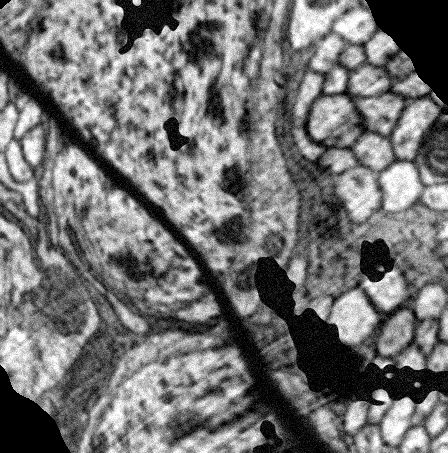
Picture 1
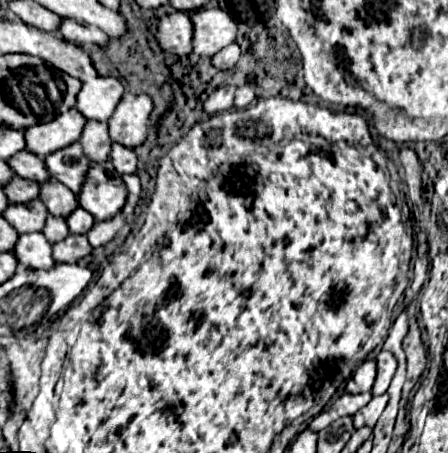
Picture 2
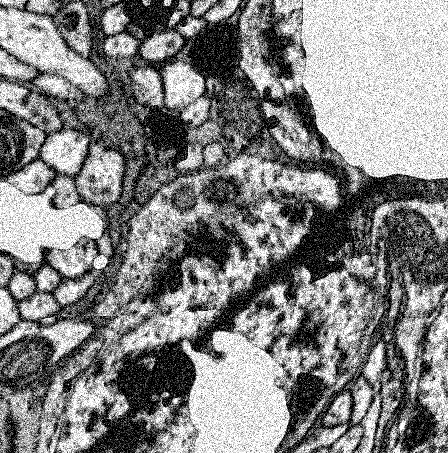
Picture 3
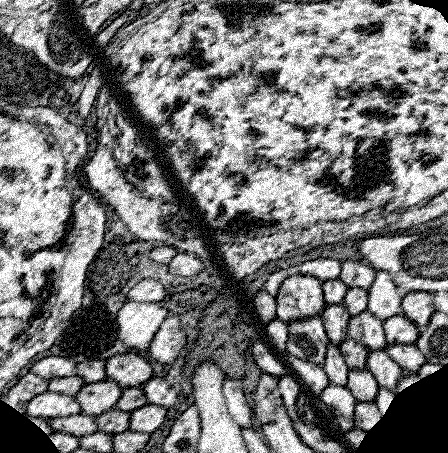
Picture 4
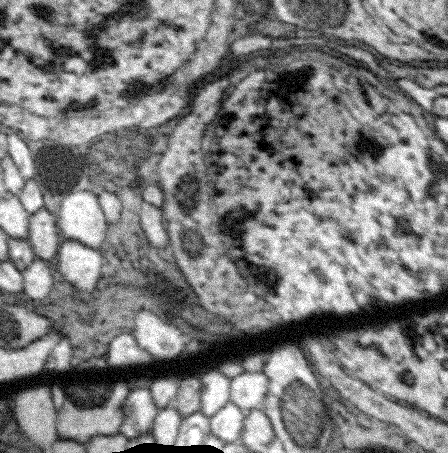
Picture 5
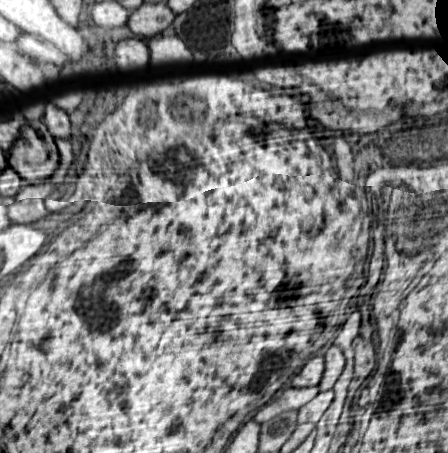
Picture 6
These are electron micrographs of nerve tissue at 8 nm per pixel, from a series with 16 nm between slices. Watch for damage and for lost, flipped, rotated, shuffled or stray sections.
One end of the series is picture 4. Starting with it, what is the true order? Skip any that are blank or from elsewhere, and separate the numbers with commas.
4, 3, 6, 2, 1, 5

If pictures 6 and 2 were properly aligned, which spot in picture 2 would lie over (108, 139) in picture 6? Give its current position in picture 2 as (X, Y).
(175, 165)

